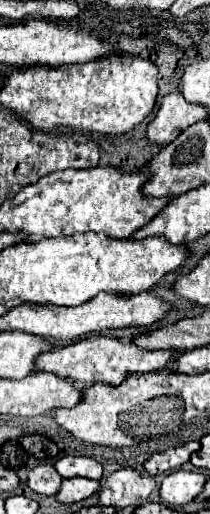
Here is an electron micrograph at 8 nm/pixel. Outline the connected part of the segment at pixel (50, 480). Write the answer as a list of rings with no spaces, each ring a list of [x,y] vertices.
[[[41,464],[27,472],[27,486],[39,496],[55,496],[61,482],[61,476],[51,464]]]

